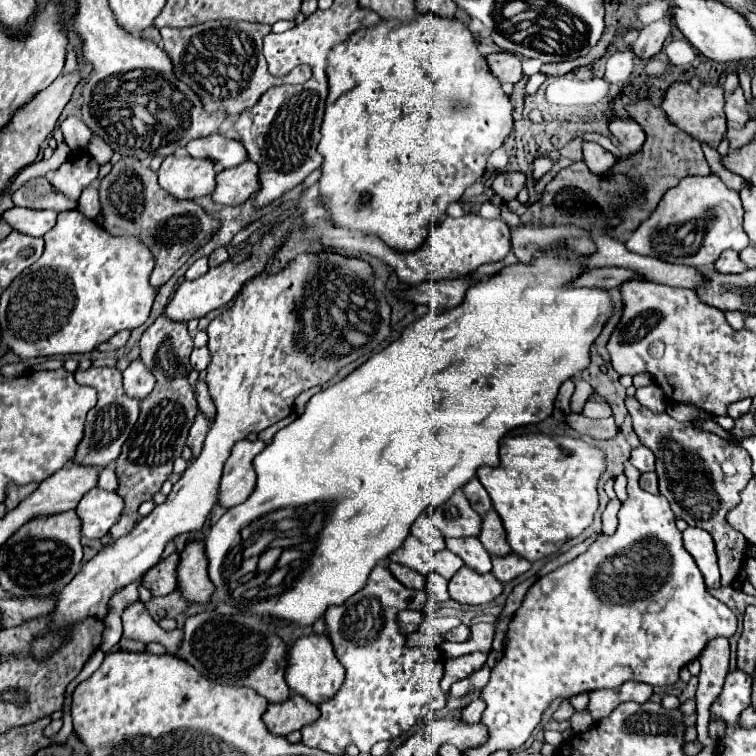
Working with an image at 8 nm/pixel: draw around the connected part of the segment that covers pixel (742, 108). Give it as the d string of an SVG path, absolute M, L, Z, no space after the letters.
M738 86L734 94L726 96L726 118L728 122L736 122L740 126L744 126L750 116L748 116L748 110L746 110L746 100L742 96L742 88Z

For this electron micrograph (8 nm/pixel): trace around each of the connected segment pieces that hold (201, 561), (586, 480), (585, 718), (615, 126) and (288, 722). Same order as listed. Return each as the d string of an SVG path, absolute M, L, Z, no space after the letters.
M190 542L180 552L180 562L176 566L178 572L178 590L182 598L190 604L208 604L210 596L214 592L214 584L208 578L206 570L206 558L204 558L204 544Z
M528 434L528 436L504 436L500 440L500 464L496 468L482 466L476 476L488 490L494 510L500 514L508 544L516 554L528 560L542 560L560 550L560 546L582 534L584 528L592 524L594 512L598 508L596 484L604 472L604 454L576 438L568 436L546 436L546 434Z
M584 710L584 712L576 712L576 714L570 718L570 724L572 724L572 730L574 730L576 734L580 734L580 732L592 728L594 720L592 720L592 716Z
M612 118L610 120L610 132L612 136L620 142L620 146L624 150L628 150L630 154L640 152L646 136L644 130L634 122L634 120L624 120L624 118Z
M292 694L282 704L270 704L262 720L272 734L286 736L294 730L302 730L304 726L312 724L318 716L320 716L318 706L312 706L306 698Z

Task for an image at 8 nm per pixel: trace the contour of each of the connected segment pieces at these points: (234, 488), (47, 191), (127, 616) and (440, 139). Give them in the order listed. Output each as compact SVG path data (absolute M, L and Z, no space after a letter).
M240 440L232 448L230 458L224 464L222 480L220 480L220 490L218 490L218 506L222 508L232 508L236 504L242 504L254 490L256 474L252 470L252 460L258 452L264 450L262 440Z
M32 178L24 182L14 194L12 194L14 206L24 206L24 208L34 208L34 210L54 210L54 212L64 212L64 210L74 210L78 204L68 200L64 194L56 192L46 178Z
M136 602L124 610L124 638L138 640L142 644L158 642L166 646L168 654L174 654L178 644L182 642L182 630L166 632L162 630L146 612L142 602Z
M418 14L410 24L400 24L398 28L396 28L396 26L388 26L388 24L396 24L396 22L386 22L386 20L382 20L382 22L380 22L378 26L374 26L374 28L366 28L366 30L354 32L354 34L348 38L348 42L342 42L340 46L334 46L334 50L332 50L330 56L328 56L328 68L326 68L326 72L328 72L330 94L328 94L328 100L326 100L326 114L324 114L324 122L322 122L322 140L320 140L320 144L318 144L318 150L320 150L320 154L324 156L324 162L322 162L322 168L320 168L320 170L322 170L322 176L320 176L320 180L318 180L318 190L320 190L320 198L322 198L322 202L324 202L324 208L328 210L328 220L330 220L334 226L346 228L346 230L354 230L354 232L360 232L360 234L368 234L368 236L376 234L384 244L388 244L390 248L394 248L394 250L398 250L398 252L414 252L416 248L420 248L420 246L428 240L428 234L430 234L430 230L434 228L434 222L438 222L440 218L446 216L448 206L450 206L452 202L458 202L458 200L464 196L464 192L466 192L472 184L476 184L476 180L486 172L488 156L490 156L496 148L502 146L504 138L510 134L510 128L512 128L512 122L514 122L514 120L512 120L512 104L510 104L508 96L502 92L500 82L498 82L496 78L492 78L484 56L482 56L482 54L478 52L478 48L476 48L476 42L474 42L472 32L470 32L460 20L436 18L434 14Z

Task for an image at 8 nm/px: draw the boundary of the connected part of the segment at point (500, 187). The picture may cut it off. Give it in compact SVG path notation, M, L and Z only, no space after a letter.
M504 172L504 174L498 174L496 180L492 182L492 190L494 190L494 194L500 196L504 202L516 198L516 192L520 192L520 188L524 186L524 176L520 178L520 180L522 180L520 184L518 184L518 182L508 182L508 180L516 180L516 176L510 174L510 172Z

